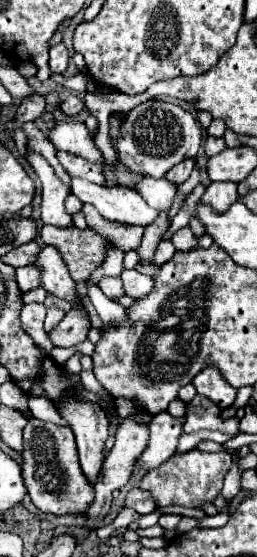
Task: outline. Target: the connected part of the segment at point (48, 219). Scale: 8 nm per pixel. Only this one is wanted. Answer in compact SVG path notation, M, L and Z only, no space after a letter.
M27 152L27 160L41 180L41 222L53 226L73 224L71 216L65 212L65 198L69 194L69 188L55 176L53 168L43 156Z

